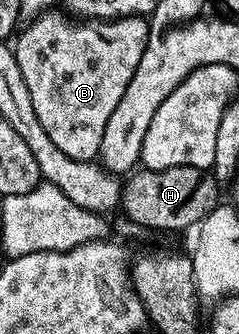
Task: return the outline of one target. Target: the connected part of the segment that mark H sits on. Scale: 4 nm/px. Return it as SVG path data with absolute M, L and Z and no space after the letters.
M172 167L162 171L137 169L124 180L120 210L125 211L131 222L153 231L193 229L207 217L207 213L218 207L217 190L217 180L212 174L203 174L200 167Z

